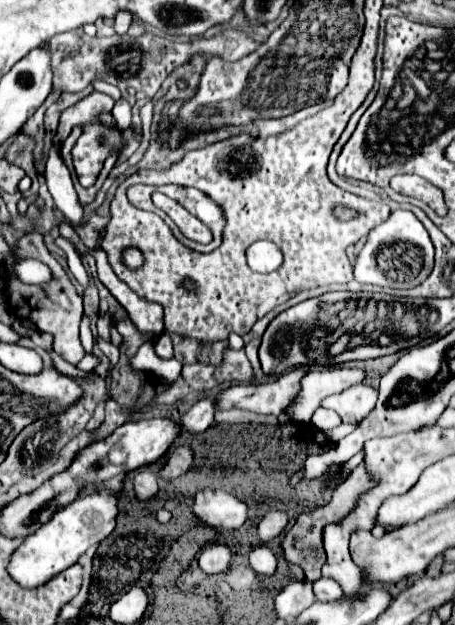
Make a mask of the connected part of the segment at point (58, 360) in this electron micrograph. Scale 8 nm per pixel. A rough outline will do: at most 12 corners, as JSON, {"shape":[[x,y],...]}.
{"shape":[[52,349],[50,359],[60,373],[74,377],[74,365],[64,361],[60,355],[56,355]]}

